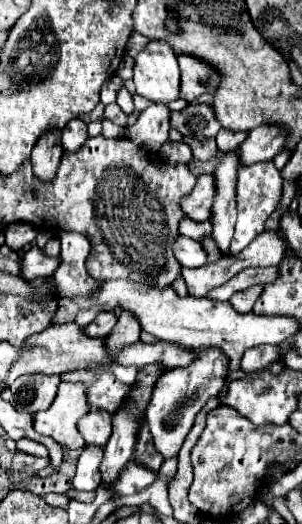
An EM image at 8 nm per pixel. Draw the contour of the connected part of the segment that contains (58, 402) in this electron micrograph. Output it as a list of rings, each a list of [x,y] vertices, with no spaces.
[[[61,382],[57,398],[51,408],[45,412],[37,412],[33,416],[35,430],[43,436],[51,436],[57,444],[67,450],[77,450],[85,446],[77,430],[77,420],[89,412],[89,404],[85,398],[83,384],[65,384]]]

